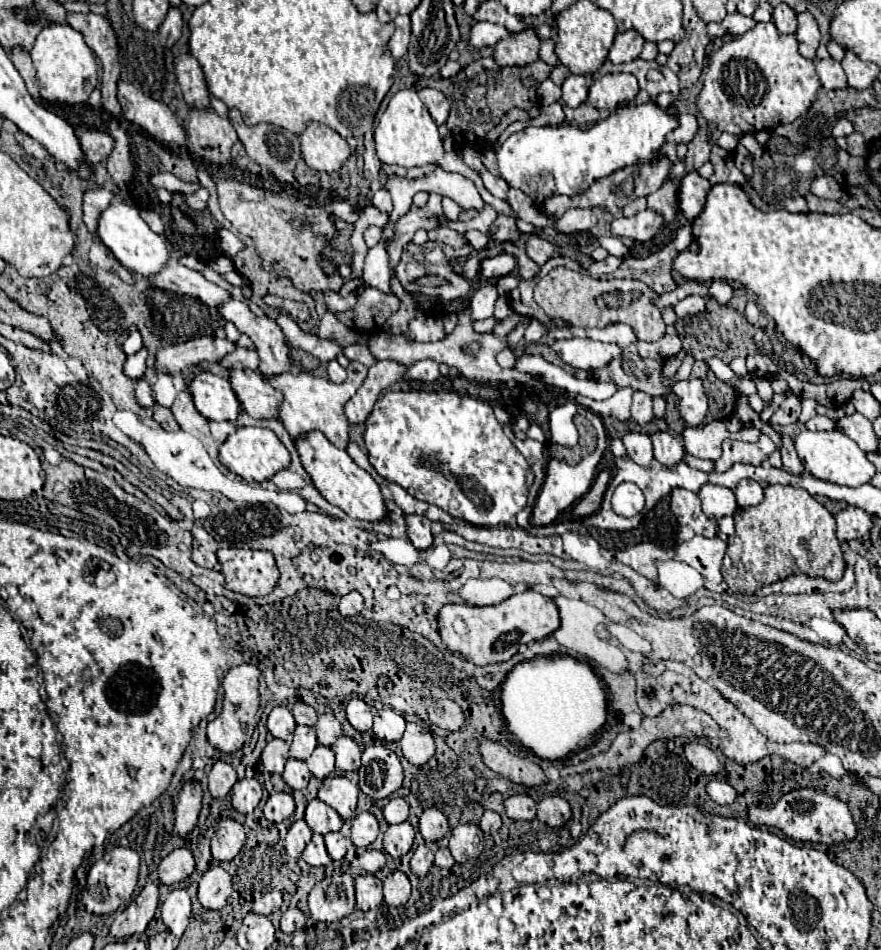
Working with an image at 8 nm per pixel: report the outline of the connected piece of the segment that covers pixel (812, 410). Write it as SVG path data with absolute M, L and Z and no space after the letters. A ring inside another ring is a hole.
M806 399L806 401L802 401L802 413L800 413L800 417L796 419L796 423L806 423L808 419L812 419L814 415L816 415L816 407L818 407L818 403L814 401L814 399Z

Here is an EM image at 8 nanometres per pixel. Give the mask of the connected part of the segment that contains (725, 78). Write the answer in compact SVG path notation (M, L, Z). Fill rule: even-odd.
M756 23L754 29L722 45L712 55L704 87L694 103L708 125L742 137L796 121L816 101L818 89L814 63L798 53L796 37L778 33L774 23Z

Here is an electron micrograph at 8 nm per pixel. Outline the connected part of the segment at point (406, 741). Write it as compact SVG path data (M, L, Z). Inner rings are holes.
M408 723L400 739L400 749L412 765L424 765L434 755L434 739L422 725Z

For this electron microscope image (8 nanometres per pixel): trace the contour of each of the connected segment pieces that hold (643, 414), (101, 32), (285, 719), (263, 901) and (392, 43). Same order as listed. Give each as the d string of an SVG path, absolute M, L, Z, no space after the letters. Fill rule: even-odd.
M636 391L634 393L634 399L632 399L632 421L638 423L638 425L646 425L648 421L654 419L654 413L652 413L652 397L646 395L646 393L640 393Z
M68 13L66 15L68 25L78 29L88 47L100 57L104 73L102 73L102 103L104 109L112 115L120 113L120 103L116 99L116 89L114 85L118 83L120 77L120 63L118 57L118 45L114 31L108 23L106 17L96 15L96 13Z
M274 707L270 713L268 713L268 731L272 733L272 737L278 737L286 743L292 741L292 735L294 735L294 729L296 729L296 721L290 713L288 707Z
M270 891L270 893L262 895L262 897L254 903L252 911L254 911L254 913L260 913L260 915L270 915L270 913L278 911L280 905L282 905L282 893L280 893L280 891Z
M398 15L392 23L394 23L396 31L394 31L394 35L390 37L390 41L388 41L388 53L390 53L396 61L400 61L400 59L406 55L406 51L408 51L410 17L408 17L408 15Z

